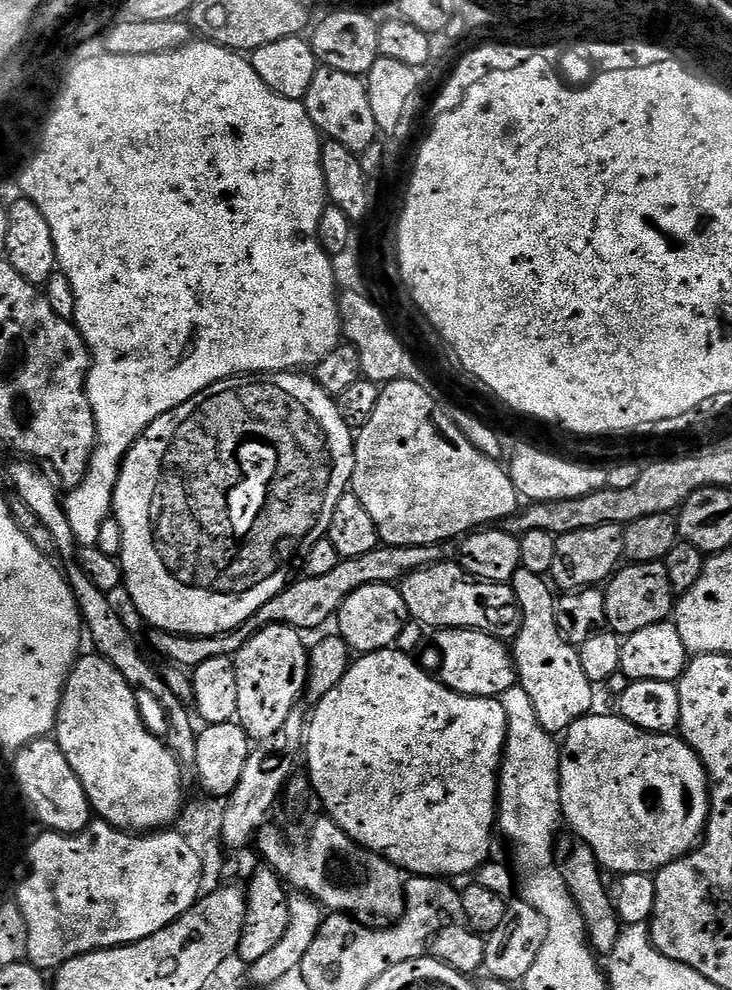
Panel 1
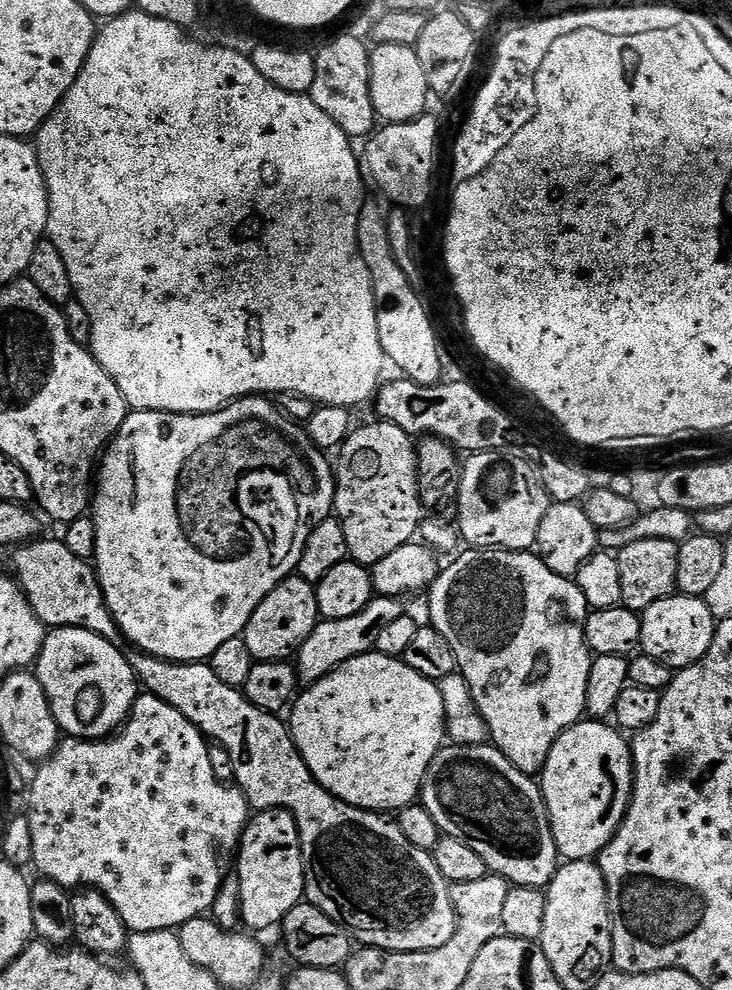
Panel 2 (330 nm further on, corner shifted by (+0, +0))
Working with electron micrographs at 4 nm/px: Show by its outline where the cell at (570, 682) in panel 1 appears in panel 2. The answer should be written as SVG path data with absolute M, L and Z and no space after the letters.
M482 548L461 551L456 558L449 568L447 565L437 576L427 595L431 627L436 628L438 634L446 638L446 642L450 642L459 675L464 676L470 686L470 694L486 722L491 743L502 754L506 754L506 758L510 758L510 762L514 762L514 766L518 766L522 774L539 777L546 766L546 758L550 758L550 750L554 750L554 742L558 742L558 738L567 728L573 728L580 723L586 712L586 686L590 682L590 670L594 659L584 637L584 622L588 619L590 611L588 603L575 579L554 574L554 570L550 570L550 566L546 566L546 562L542 562L535 551L507 552L501 548Z

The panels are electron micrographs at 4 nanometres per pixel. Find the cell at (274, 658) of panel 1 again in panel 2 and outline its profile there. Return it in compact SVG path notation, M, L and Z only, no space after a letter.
M293 574L277 588L270 590L270 594L266 594L266 598L254 610L250 622L244 627L242 639L250 649L253 661L288 660L295 657L302 642L310 638L321 619L314 585L298 574Z

